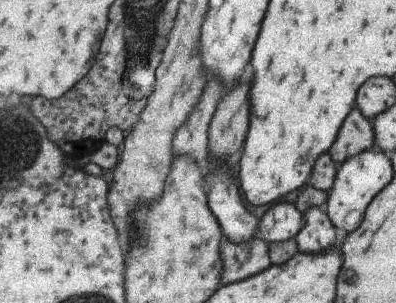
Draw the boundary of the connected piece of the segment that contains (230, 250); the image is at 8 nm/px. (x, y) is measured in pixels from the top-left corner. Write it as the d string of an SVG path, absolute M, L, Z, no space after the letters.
M257 236L251 237L248 241L242 243L236 242L223 242L225 238L222 238L220 245L218 246L218 254L221 254L221 282L219 286L223 284L229 284L229 282L237 282L237 280L243 280L243 278L249 278L261 270L265 270L269 266L269 258L267 258L267 244L259 239Z

